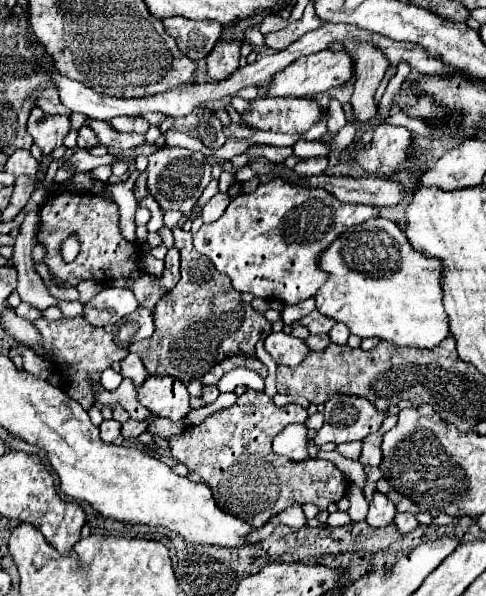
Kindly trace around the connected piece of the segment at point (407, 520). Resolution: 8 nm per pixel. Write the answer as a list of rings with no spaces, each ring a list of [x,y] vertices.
[[[398,512],[394,524],[398,526],[398,530],[400,530],[402,534],[410,534],[410,532],[418,526],[418,520],[414,518],[414,514],[400,514],[400,512]]]

